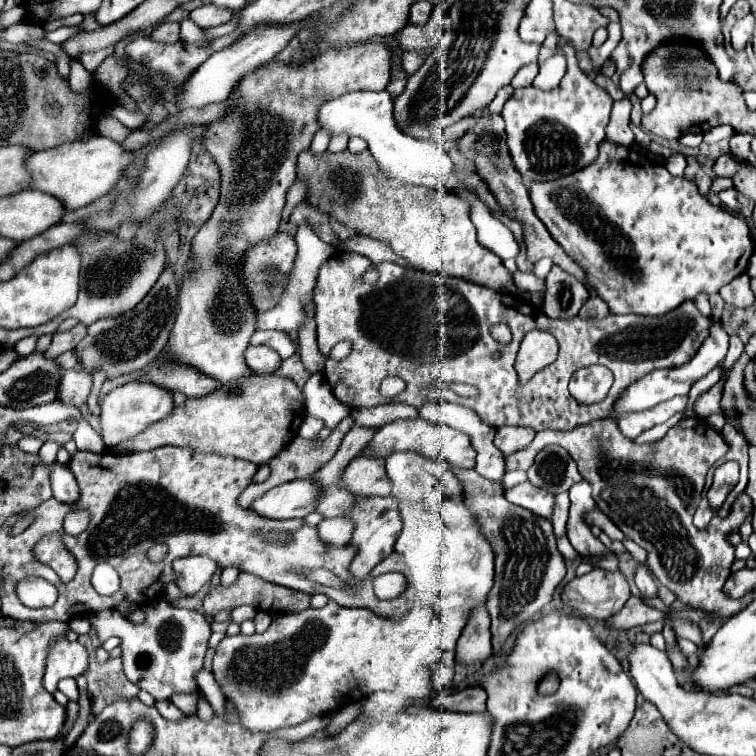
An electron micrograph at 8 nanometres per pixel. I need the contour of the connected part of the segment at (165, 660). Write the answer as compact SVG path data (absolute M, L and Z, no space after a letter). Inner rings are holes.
M159 599L143 607L147 619L141 625L131 623L115 609L105 609L89 617L91 625L97 629L99 639L117 635L123 649L123 667L125 675L139 689L153 695L157 701L169 699L175 693L193 693L197 691L195 673L203 669L203 657L207 651L207 641L211 637L211 625L205 615L197 611L177 609L165 599Z

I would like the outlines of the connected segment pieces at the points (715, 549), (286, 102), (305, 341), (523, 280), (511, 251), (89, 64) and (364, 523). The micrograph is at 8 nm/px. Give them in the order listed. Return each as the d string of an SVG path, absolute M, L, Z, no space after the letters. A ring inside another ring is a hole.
M687 417L687 419L681 419L675 427L671 427L667 431L667 435L663 439L655 441L655 443L637 445L631 439L621 435L621 437L609 437L609 449L607 449L607 441L603 437L591 433L591 425L581 425L573 431L539 431L537 437L533 439L533 443L527 449L521 449L521 451L505 457L507 471L511 471L511 469L527 471L531 467L531 461L533 461L535 453L541 447L551 445L551 443L565 447L573 455L575 463L579 465L579 473L593 487L593 499L595 499L597 507L609 519L613 519L613 523L629 539L633 539L635 543L639 543L647 551L647 567L651 569L653 577L657 581L661 581L661 585L669 587L683 603L697 605L699 609L707 611L711 617L723 617L723 619L729 617L729 615L735 615L747 603L751 603L751 599L753 599L751 595L747 595L747 599L737 599L735 601L735 599L727 599L721 591L723 583L727 581L727 577L731 573L731 565L735 561L733 545L727 541L727 537L731 533L739 531L745 517L753 511L751 498L745 492L742 492L733 503L729 515L725 519L715 517L713 523L709 523L707 529L697 529L693 525L693 513L695 513L697 503L701 501L707 469L711 465L715 465L715 461L719 461L729 449L719 431L709 427L699 417Z
M359 43L341 49L327 49L315 59L301 65L285 65L281 61L265 63L253 69L233 89L237 105L227 111L225 117L207 125L203 145L221 171L221 197L211 217L201 225L191 241L189 259L185 263L185 277L179 293L179 315L169 337L169 357L173 361L199 367L205 375L219 379L221 383L253 375L245 363L245 349L255 333L257 311L243 291L241 261L247 249L255 243L271 239L281 221L285 195L295 181L297 155L311 145L313 135L319 129L319 107L347 91L383 91L391 77L391 49L385 43Z
M313 303L307 305L307 321L303 329L299 331L299 355L309 373L321 373L323 375L323 355L319 353L317 347L317 329L315 329L315 319L313 319Z
M517 271L513 275L513 279L515 279L515 285L519 289L523 289L523 291L541 291L541 293L545 293L545 279L535 277L533 273L521 273L521 271Z
M471 203L471 221L477 227L479 243L499 255L503 261L514 259L520 251L519 243L515 241L513 233L495 219L489 211L483 211L479 203Z
M109 45L109 47L105 47L105 49L99 49L99 51L89 51L89 53L81 53L79 55L79 61L81 61L81 65L89 71L89 73L93 73L99 65L101 65L101 61L105 59L105 57L109 57L109 55L113 55L113 51L115 51L115 45Z
M395 497L357 499L357 505L351 511L347 511L347 517L355 521L351 545L357 547L357 557L349 565L349 571L355 581L363 581L379 561L383 561L387 555L393 553L393 545L395 545L395 541L401 533L401 525L403 525L399 507L397 507L397 499Z

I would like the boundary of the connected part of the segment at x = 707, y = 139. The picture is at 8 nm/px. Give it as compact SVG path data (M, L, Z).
M718 125L704 133L703 142L706 144L713 144L723 139L729 139L734 132L730 125Z

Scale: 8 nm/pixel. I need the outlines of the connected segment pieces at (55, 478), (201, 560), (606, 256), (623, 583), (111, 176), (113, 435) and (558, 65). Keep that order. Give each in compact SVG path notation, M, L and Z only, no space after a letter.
M55 461L51 469L51 485L53 497L61 503L75 503L79 499L79 487L71 469L59 461Z
M205 555L185 557L173 563L173 569L179 575L177 585L185 595L195 595L205 583L209 583L217 567L219 565L211 557L205 557Z
M609 141L603 143L599 159L591 167L555 179L555 183L533 183L529 197L551 237L583 267L611 313L665 315L701 291L717 293L719 287L745 273L749 257L755 253L755 241L739 213L709 203L693 181L671 175L665 165L649 161L641 151Z
M593 569L583 577L575 577L563 589L563 605L575 615L609 619L621 611L631 597L629 583L621 571Z
M99 135L87 141L69 141L47 151L37 151L29 157L27 169L33 175L33 189L61 199L67 209L79 209L113 191L133 161L133 151Z
M135 381L135 383L125 383L121 387L115 387L101 401L99 421L101 421L101 437L103 437L103 443L107 447L115 447L121 441L133 439L145 427L149 427L149 425L165 419L173 411L173 407L175 407L173 405L173 395L167 389L157 387L153 383Z
M557 53L539 65L539 75L533 81L533 87L549 91L559 85L563 75L565 75L565 57Z

